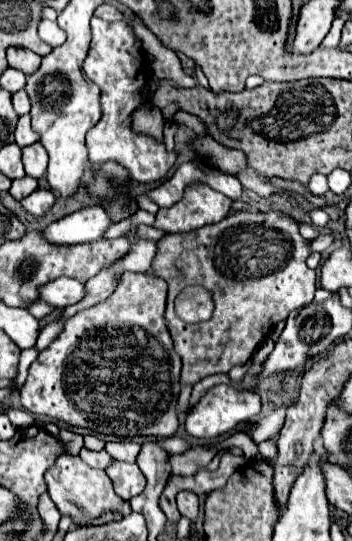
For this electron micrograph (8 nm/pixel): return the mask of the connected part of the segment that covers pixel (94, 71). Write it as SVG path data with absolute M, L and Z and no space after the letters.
M92 18L92 42L88 56L84 60L84 74L86 78L96 84L102 92L100 104L102 104L102 118L90 132L86 134L86 148L88 148L88 160L90 170L94 174L100 172L102 164L108 160L124 166L130 172L130 178L136 182L154 182L166 176L166 172L172 168L176 154L166 152L164 144L154 142L152 138L144 134L132 132L130 126L130 114L140 106L140 88L144 84L144 56L142 56L142 44L132 36L132 30L124 20L120 22L106 22L100 18Z

